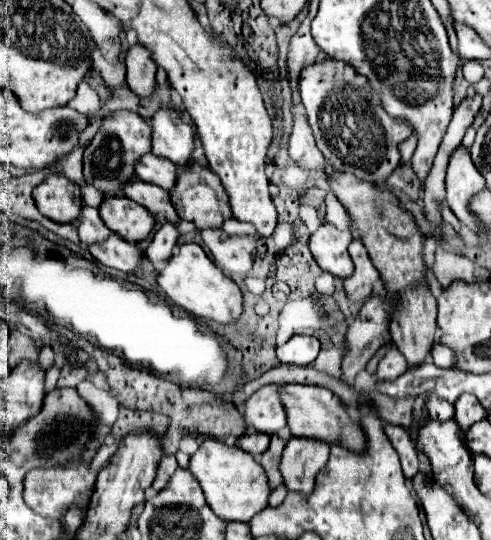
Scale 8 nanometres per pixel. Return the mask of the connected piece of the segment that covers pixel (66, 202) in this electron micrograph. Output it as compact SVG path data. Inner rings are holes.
M64 174L46 176L32 192L34 202L42 214L54 222L72 224L82 208L80 186L70 182Z

